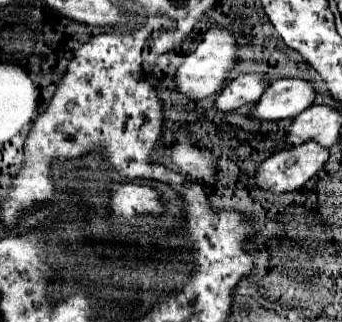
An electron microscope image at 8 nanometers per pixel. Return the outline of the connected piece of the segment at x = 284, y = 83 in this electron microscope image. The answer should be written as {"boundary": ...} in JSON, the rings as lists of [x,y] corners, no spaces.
{"boundary":[[[275,80],[271,88],[263,92],[259,102],[247,112],[255,122],[275,122],[295,118],[299,112],[309,108],[315,100],[315,90],[309,82],[293,80]]]}

